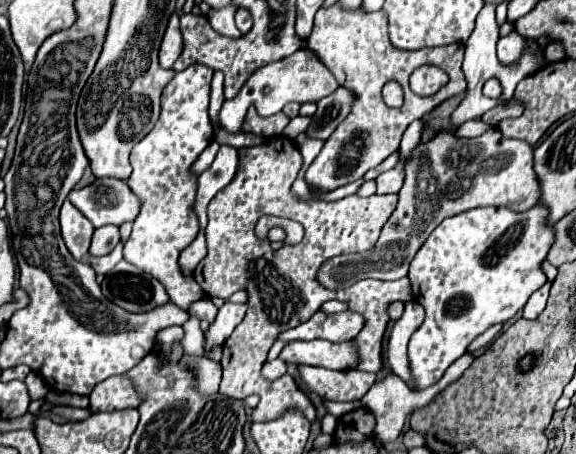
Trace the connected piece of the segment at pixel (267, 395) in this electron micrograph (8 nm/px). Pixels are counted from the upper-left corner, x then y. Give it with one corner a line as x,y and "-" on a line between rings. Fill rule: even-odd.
282,135
270,137
262,146
242,148
238,166
238,174
234,176
230,186
220,190
208,206
208,256
194,270
196,282
208,296
226,298
242,288
248,288
250,294
246,318
236,326
236,330
223,345
221,362
226,351
230,352
230,359
228,367
222,367
219,392
240,400
250,394
258,394
260,404
252,412
254,422
274,420
288,408
300,408
306,418
314,422
318,418
316,408
290,374
286,374
284,380
266,380
260,370
266,362
268,350
272,348
272,340
278,338
278,334
306,322
326,300
332,298
348,302
350,310
366,318
366,326
356,336
356,344
360,346
362,354
360,366
368,372
382,370
382,338
390,322
388,306
396,300
412,300
410,280
360,280
350,288
344,288
342,292
324,288
316,280
316,272
322,262
326,262
326,258
370,250
378,240
380,228
392,216
398,204
398,194
374,194
370,198
346,196
328,204
310,204
310,200
298,198
292,192
292,182
296,180
296,174
302,166
302,156
294,141
-
264,214
300,222
304,226
302,242
286,244
277,251
272,250
270,243
283,241
285,231
281,227
274,227
269,231
266,240
260,240
254,234
254,226

